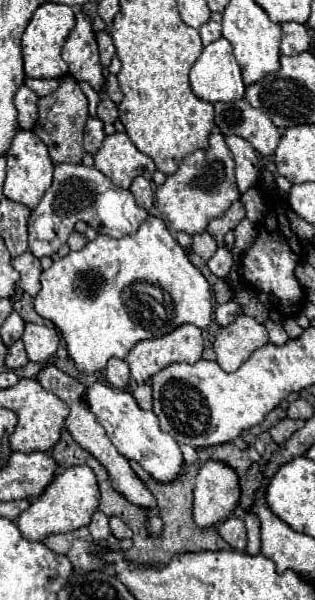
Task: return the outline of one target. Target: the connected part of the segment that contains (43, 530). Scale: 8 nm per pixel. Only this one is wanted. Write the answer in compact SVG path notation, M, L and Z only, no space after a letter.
M78 465L64 469L54 477L54 481L46 487L46 491L18 517L18 527L22 535L30 541L42 541L52 533L70 533L90 523L92 513L98 509L100 491L96 483L96 475L88 465Z

